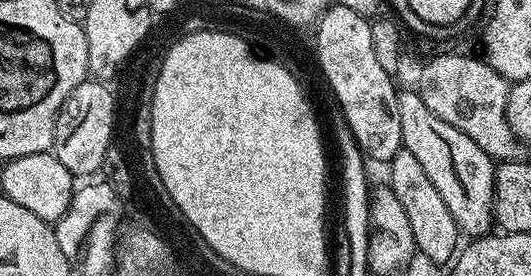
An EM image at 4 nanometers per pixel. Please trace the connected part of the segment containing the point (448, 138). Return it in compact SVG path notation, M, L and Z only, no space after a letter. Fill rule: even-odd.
M403 89L398 92L397 104L399 105L399 121L401 129L401 140L404 150L415 154L419 165L426 170L427 177L432 185L438 189L440 197L447 204L451 215L456 221L460 232L469 234L469 237L480 237L488 234L492 228L493 203L494 203L494 177L496 175L496 162L493 157L483 152L471 137L463 133L462 130L455 129L453 125L448 125L441 117L432 113L424 104L420 94L413 89Z

